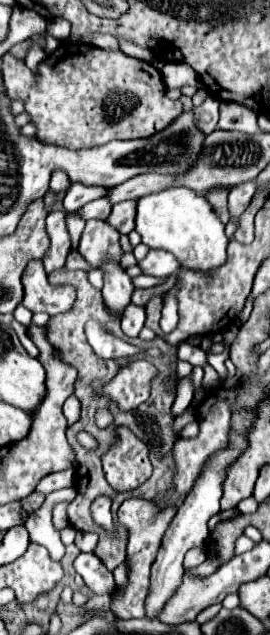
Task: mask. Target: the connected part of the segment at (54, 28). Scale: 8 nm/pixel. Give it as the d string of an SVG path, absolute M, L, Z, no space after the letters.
M51 20L47 22L47 34L57 40L65 40L69 36L69 26L63 20Z

